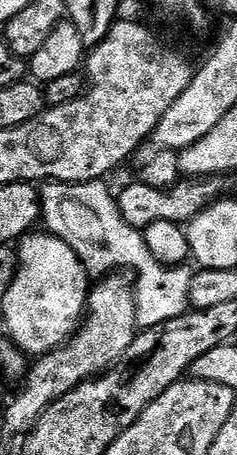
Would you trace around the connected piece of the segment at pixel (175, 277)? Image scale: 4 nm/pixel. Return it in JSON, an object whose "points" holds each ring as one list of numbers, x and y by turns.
{"points":[[91,180,89,183,83,184,69,184,61,183,59,181,48,181,40,187,40,213,41,218,44,224,44,227,52,234,61,238,65,243,73,249,75,253,78,254,79,260,83,264,83,268,86,269,88,275,93,278,102,278,106,275,110,275,112,272,119,272,122,270,127,270,123,268,130,268,131,271,137,274,135,277,135,289,136,289,136,304,138,306,137,316,138,324,140,329,152,328,153,326,161,325,165,321,171,321,175,317,182,316,184,312,188,311,190,305,190,293,191,293,191,284,192,278,194,276,194,271,190,269,188,265,179,265,176,268,167,268,165,265,157,262,157,258,153,256,153,253,149,251,149,246,146,245,143,233,140,229,137,229,133,226,130,226,129,223,125,222,125,218,120,213,118,199,116,195,105,186,104,181]]}

